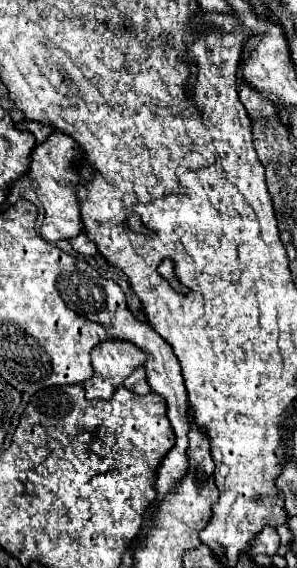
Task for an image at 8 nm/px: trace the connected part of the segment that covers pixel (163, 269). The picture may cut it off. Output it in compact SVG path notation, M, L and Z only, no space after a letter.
M162 260L160 262L160 266L158 266L158 274L164 278L164 280L168 280L168 284L176 290L176 292L188 292L188 288L178 280L178 276L176 276L176 268L174 268L174 262L172 260Z

